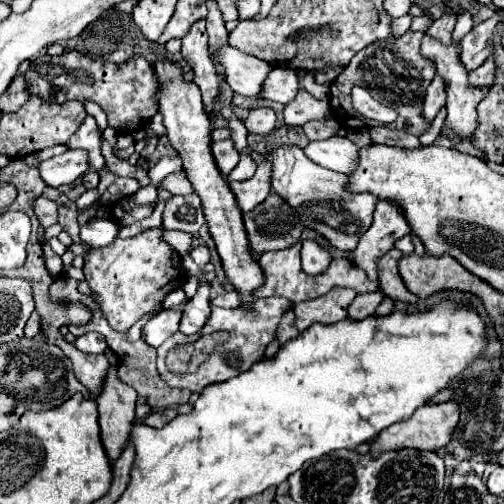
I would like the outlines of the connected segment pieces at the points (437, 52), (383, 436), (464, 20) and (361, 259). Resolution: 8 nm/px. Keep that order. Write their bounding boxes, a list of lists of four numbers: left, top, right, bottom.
[[421,32,487,160],[369,402,459,458],[453,12,473,44],[353,200,411,280]]

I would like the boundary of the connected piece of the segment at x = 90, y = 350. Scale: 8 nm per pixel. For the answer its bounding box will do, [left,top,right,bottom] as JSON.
[75,332,107,354]

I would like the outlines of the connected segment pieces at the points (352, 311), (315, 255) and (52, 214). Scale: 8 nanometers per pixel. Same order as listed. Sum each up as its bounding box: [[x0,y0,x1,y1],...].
[[347,292,383,320],[301,240,331,276],[33,196,57,228]]

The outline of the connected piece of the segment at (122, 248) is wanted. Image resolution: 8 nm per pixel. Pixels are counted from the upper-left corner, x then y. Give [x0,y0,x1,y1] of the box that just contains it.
[85,230,185,332]

